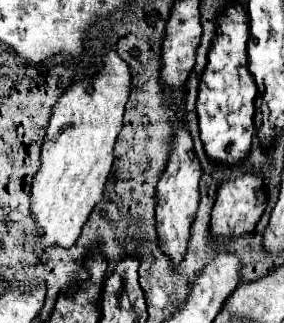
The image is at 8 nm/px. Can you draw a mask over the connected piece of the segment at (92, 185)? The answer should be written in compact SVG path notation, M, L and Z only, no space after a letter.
M108 44L106 52L102 56L102 70L94 76L86 76L82 80L74 80L68 90L58 98L58 102L52 108L52 118L46 130L46 138L40 150L40 170L32 180L32 206L30 206L30 214L34 220L34 226L38 228L38 232L34 234L36 238L36 246L34 246L34 254L40 258L40 254L50 248L50 246L62 246L62 248L70 248L76 238L80 236L80 230L84 226L84 222L88 220L92 208L102 200L102 192L104 192L104 184L106 178L110 174L112 168L112 148L116 142L116 136L122 128L122 116L124 116L124 106L128 102L130 96L130 70L128 64L118 56L118 52Z

